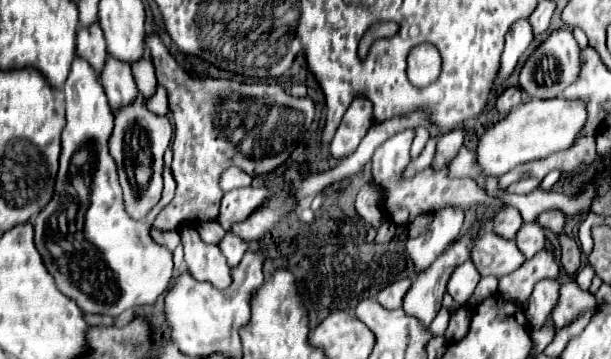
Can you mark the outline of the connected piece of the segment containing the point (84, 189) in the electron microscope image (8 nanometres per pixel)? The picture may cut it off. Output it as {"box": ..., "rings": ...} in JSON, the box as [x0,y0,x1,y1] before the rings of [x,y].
{"box":[34,59,172,317],"rings":[[[76,59],[72,63],[70,75],[64,85],[66,95],[66,127],[62,131],[62,153],[60,153],[60,169],[56,175],[56,187],[52,199],[46,207],[36,215],[34,221],[34,243],[36,249],[54,277],[58,289],[72,297],[84,313],[100,313],[118,317],[122,311],[130,307],[154,305],[158,295],[162,295],[172,277],[172,253],[158,245],[150,237],[150,227],[142,221],[132,221],[128,213],[124,213],[124,201],[118,185],[116,163],[108,153],[108,139],[114,129],[114,115],[108,109],[108,99],[104,97],[104,89],[84,65],[84,61]]]}

